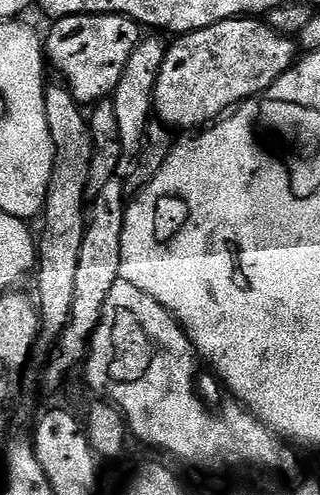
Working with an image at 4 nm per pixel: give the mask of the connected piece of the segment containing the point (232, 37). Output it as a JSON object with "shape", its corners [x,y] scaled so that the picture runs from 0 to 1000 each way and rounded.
{"shape":[[[809,36],[694,40],[650,57],[563,71],[550,81],[559,83],[525,95],[516,133],[503,133],[503,149],[491,158],[478,220],[481,232],[538,263],[622,263],[656,253],[759,204],[788,202],[794,194],[834,184],[928,121],[925,83],[913,75],[866,69]]]}

